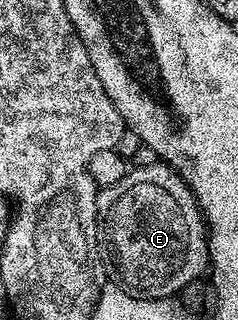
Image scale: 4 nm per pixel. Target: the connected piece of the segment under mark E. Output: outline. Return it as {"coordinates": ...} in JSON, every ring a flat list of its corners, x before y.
{"coordinates":[[152,160,146,166,122,176,110,186,102,185,97,192,97,226,105,237,105,258,114,274,116,285,136,294,138,298,173,298,185,290,201,273,206,273,209,261,209,231,205,216,197,207,197,197,168,164]]}

